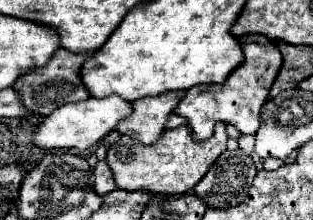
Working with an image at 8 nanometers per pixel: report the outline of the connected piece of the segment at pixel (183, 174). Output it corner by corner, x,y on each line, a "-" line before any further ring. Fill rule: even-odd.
218,123
214,135
206,141
196,141
184,125
164,131
152,145
142,145
132,137
122,135
114,145
108,147
106,163
114,171
116,185
124,191
146,189
158,195
184,195
194,189
194,185
206,175
210,165
220,157
220,153
224,153
226,141
228,135
224,123

